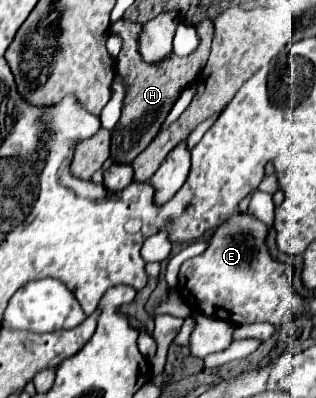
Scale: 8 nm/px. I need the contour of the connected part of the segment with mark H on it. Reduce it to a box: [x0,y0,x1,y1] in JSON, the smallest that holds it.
[111,19,213,163]

